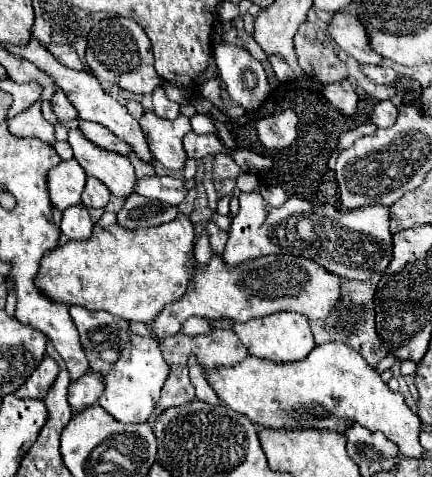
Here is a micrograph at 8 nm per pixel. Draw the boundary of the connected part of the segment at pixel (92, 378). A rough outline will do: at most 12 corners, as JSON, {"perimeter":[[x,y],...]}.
{"perimeter":[[99,372],[69,386],[69,406],[81,412],[99,400]]}

